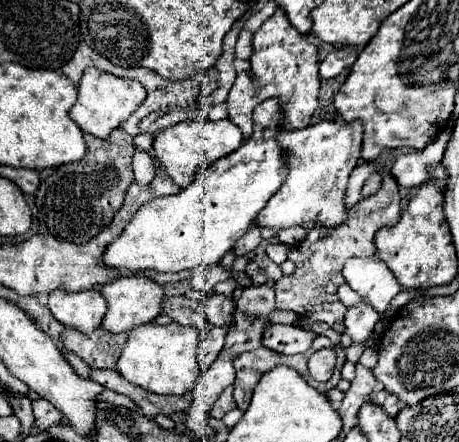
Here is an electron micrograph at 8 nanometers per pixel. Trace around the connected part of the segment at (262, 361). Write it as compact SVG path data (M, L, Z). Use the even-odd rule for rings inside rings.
M318 336L316 340L314 340L314 344L310 346L310 350L308 352L304 352L304 354L294 354L294 356L282 356L282 354L278 354L278 352L274 352L274 350L270 350L270 348L264 348L264 346L260 346L260 348L256 348L256 350L252 350L252 352L244 352L244 354L240 354L236 360L234 360L234 368L236 368L236 380L234 380L234 400L236 400L236 406L244 412L246 408L248 408L248 404L250 404L250 396L252 396L252 390L254 390L254 386L258 384L258 380L260 380L260 376L264 374L264 372L268 372L268 370L272 370L274 366L278 366L278 364L284 364L284 366L290 366L290 368L294 368L294 370L298 370L300 372L300 376L312 386L312 388L316 388L318 392L326 392L326 390L330 390L330 388L336 388L336 384L338 384L338 380L340 380L340 368L342 368L342 364L344 364L344 360L346 360L346 354L344 354L344 350L338 346L338 344L332 344L328 338L324 338L324 336ZM320 348L332 348L334 352L336 352L336 368L334 368L334 374L332 374L332 378L328 380L328 382L316 382L316 380L312 380L312 376L308 374L308 368L306 368L306 362L308 362L308 358L316 352L316 350L320 350Z

